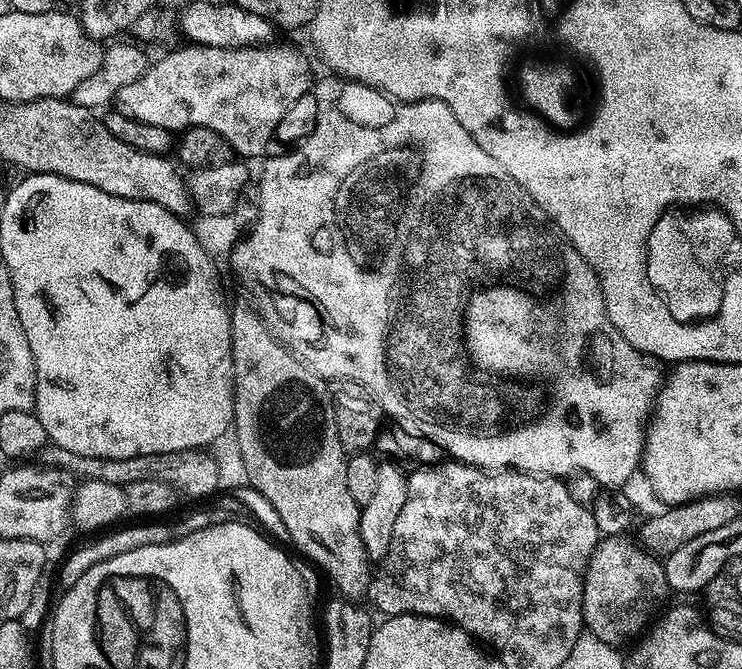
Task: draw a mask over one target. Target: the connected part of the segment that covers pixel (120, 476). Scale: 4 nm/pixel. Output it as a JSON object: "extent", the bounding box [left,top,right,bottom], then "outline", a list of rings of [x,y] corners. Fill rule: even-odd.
{"extent":[43,446,220,500],"outline":[[[55,446],[43,449],[43,463],[52,470],[59,470],[69,477],[80,476],[81,481],[101,480],[111,484],[127,486],[139,480],[156,480],[160,485],[172,489],[173,493],[185,492],[192,500],[200,500],[208,496],[220,484],[220,468],[216,460],[204,450],[191,448],[190,450],[178,450],[166,454],[150,454],[138,458],[126,458],[125,460],[107,460],[106,458],[90,458],[82,454],[74,454],[70,450],[62,450]]]}

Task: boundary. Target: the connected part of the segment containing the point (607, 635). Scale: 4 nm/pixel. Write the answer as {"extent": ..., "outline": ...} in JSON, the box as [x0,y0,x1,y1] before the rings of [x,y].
{"extent":[582,534,670,646],"outline":[[[628,534],[603,537],[593,550],[584,571],[582,590],[584,627],[591,635],[613,646],[621,646],[620,644],[626,643],[627,640],[635,641],[657,619],[658,613],[665,607],[664,599],[670,596],[663,563],[630,537]]]}

